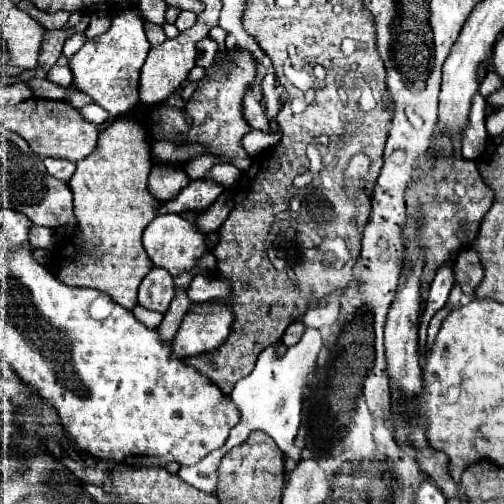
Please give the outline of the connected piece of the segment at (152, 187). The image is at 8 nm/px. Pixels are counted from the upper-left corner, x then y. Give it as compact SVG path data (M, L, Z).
M153 166L147 190L159 202L173 200L187 186L187 174L179 166Z

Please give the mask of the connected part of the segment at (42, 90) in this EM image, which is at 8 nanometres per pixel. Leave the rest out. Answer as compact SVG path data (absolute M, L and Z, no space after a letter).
M31 78L27 80L27 86L31 88L33 96L37 98L47 98L47 100L63 100L65 98L65 88L49 82L49 80L41 80L41 78Z

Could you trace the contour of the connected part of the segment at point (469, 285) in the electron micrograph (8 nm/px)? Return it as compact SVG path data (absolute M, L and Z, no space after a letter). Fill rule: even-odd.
M461 250L455 260L455 282L459 280L465 294L473 294L481 278L483 278L483 268L481 268L477 252Z

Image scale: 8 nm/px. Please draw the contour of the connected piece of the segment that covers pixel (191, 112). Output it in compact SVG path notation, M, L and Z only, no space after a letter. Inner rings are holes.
M239 48L223 54L225 58L217 58L215 64L207 70L207 78L199 82L197 92L187 100L185 112L191 118L191 130L187 142L201 142L209 148L211 154L225 156L227 162L233 162L237 168L247 168L251 158L239 148L239 140L251 130L241 116L241 100L245 90L255 78L255 60L247 56L247 52L239 52Z

